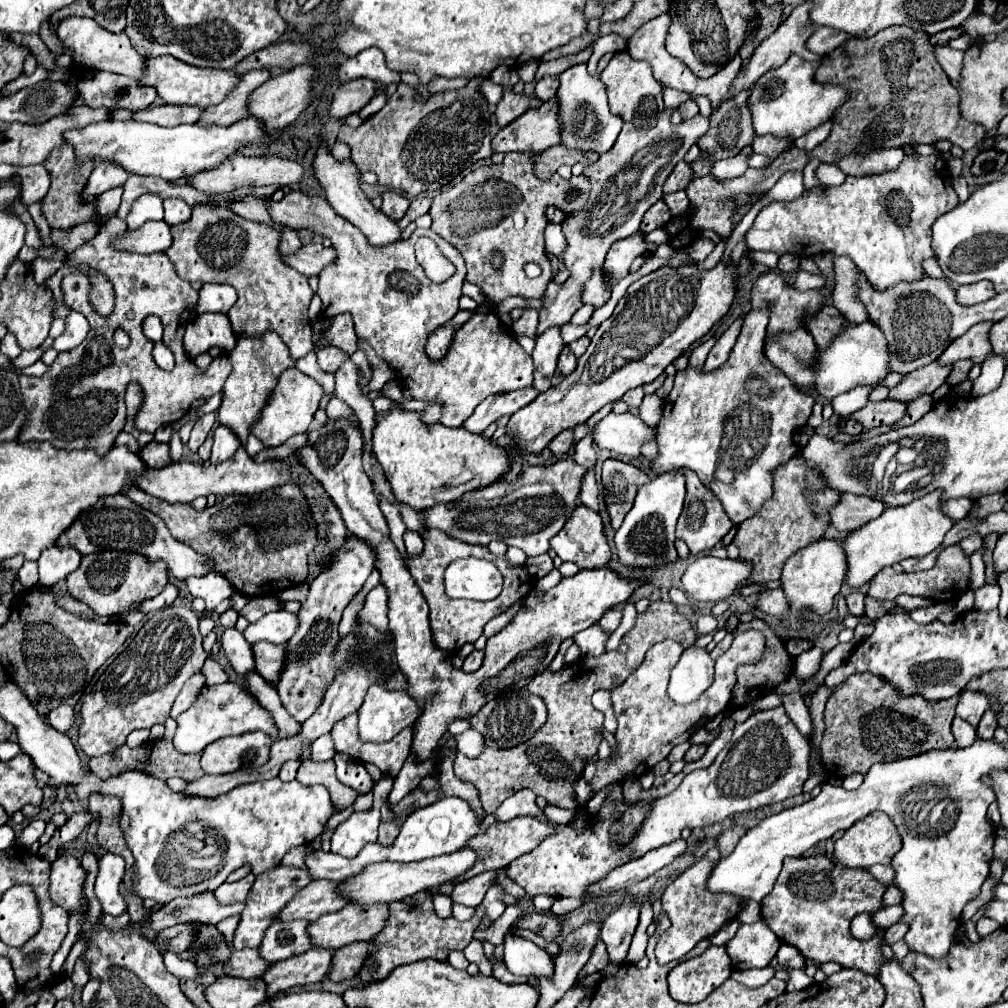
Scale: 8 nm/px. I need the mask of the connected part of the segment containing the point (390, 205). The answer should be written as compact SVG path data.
M384 192L382 194L382 206L380 206L380 210L388 216L388 218L392 218L392 220L400 220L404 214L406 214L406 210L408 210L408 198L404 198L402 194L398 194L398 192Z

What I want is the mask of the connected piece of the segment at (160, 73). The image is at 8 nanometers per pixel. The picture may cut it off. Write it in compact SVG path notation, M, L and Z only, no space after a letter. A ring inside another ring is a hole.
M158 56L144 60L146 72L136 82L140 86L152 86L156 88L158 96L164 100L164 104L176 104L176 106L198 106L208 108L212 104L218 104L226 98L226 94L238 84L240 76L234 74L234 70L212 70L212 68L198 68L184 64L182 60L176 60L174 56Z

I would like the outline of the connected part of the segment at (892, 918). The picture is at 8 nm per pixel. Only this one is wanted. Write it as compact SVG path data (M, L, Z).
M888 906L888 908L882 908L876 914L872 914L872 920L874 920L876 928L888 928L888 926L900 922L900 916L902 916L900 906Z

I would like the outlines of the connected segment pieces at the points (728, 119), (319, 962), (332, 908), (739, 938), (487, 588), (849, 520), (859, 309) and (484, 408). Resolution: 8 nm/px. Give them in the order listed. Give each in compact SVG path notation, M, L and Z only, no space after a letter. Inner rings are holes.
M750 88L740 92L738 96L734 96L732 100L724 102L710 118L710 130L696 142L702 150L710 152L710 158L708 160L694 160L690 162L692 170L694 170L694 178L700 178L700 176L706 176L708 170L710 170L710 164L714 160L720 160L720 158L728 158L728 156L734 156L738 154L744 146L750 146L752 140L754 140L754 128L752 128L752 118L750 118L750 112L748 112L748 96L750 96Z
M310 948L300 956L276 962L264 972L262 980L268 984L268 998L278 992L284 992L292 986L304 986L324 980L332 964L332 950Z
M316 880L304 886L286 906L280 916L276 916L278 922L290 922L290 920L306 920L312 922L324 914L336 912L344 908L348 900L340 900L336 896L336 882L330 880Z
M758 920L754 924L740 924L736 936L726 944L726 950L732 958L734 970L748 968L766 968L780 948L778 936Z
M464 558L452 564L448 566L450 572L445 570L444 577L445 593L449 598L470 598L470 600L484 602L484 600L494 600L502 592L502 574L494 562ZM452 574L456 574L456 578L448 578Z
M842 494L836 506L830 508L830 524L840 532L856 530L868 520L874 520L876 516L880 516L884 508L886 506L878 500L856 496L856 494Z
M834 256L834 272L836 272L836 288L832 294L832 304L852 322L860 324L868 320L864 304L856 298L856 276L858 268L846 256Z
M534 388L488 396L484 402L478 404L474 414L464 422L464 428L470 432L484 432L500 416L512 416L516 410L528 406L536 396L538 392Z

